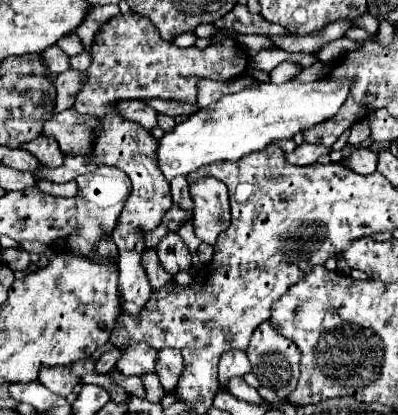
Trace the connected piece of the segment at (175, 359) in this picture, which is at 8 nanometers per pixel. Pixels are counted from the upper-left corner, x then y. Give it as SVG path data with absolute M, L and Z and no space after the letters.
M164 349L158 351L158 377L162 381L164 391L172 391L172 387L176 387L178 379L180 379L180 371L184 369L182 363L182 355L176 349Z

